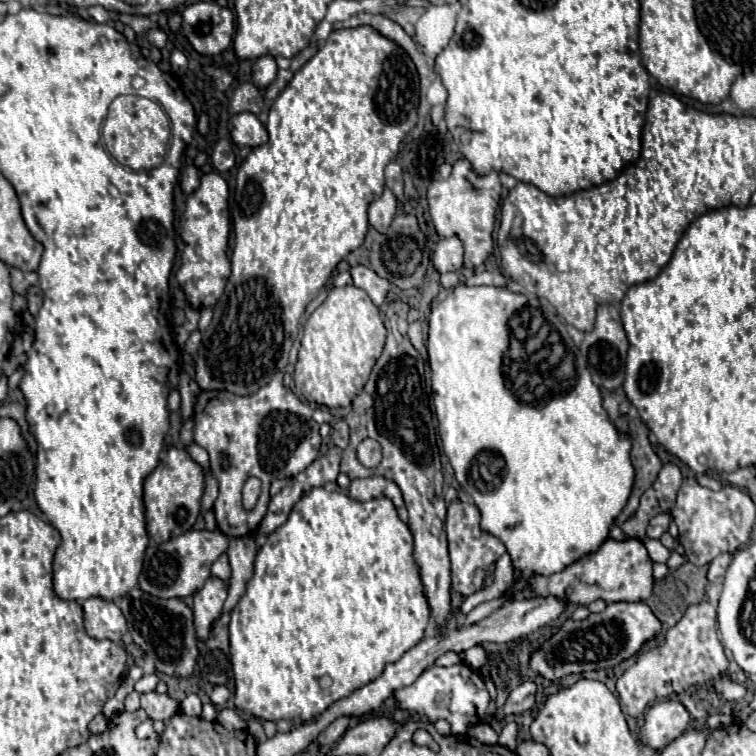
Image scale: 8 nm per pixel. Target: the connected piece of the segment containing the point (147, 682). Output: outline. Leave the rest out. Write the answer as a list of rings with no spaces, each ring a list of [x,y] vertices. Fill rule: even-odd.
[[[155,673],[144,674],[142,678],[135,683],[134,689],[139,693],[154,691],[159,681]]]

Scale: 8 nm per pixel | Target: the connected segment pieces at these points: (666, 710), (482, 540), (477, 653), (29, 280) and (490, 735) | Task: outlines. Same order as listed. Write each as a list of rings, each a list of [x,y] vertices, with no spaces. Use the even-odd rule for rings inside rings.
[[[656,702],[644,716],[640,742],[656,752],[666,748],[690,724],[690,714],[680,702]]]
[[[460,500],[448,504],[446,534],[448,534],[448,552],[452,562],[452,588],[462,596],[470,596],[482,588],[488,566],[494,564],[502,554],[506,554],[506,546],[496,536],[480,528],[478,508],[474,504],[464,504]]]
[[[474,646],[470,650],[466,650],[466,664],[474,670],[478,670],[480,666],[484,666],[488,662],[488,656],[484,654],[484,650],[480,646]]]
[[[10,268],[10,278],[12,278],[12,290],[16,294],[26,294],[26,290],[36,284],[36,272],[22,272],[18,268]]]
[[[482,722],[482,724],[476,724],[474,728],[468,728],[468,734],[484,744],[496,744],[498,742],[498,734],[492,730],[490,724]]]

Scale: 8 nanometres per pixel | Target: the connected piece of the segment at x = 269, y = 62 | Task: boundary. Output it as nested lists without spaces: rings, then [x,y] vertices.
[[[266,54],[266,56],[260,56],[260,58],[254,60],[252,80],[254,80],[256,86],[260,86],[260,88],[270,86],[276,80],[276,74],[278,74],[278,66],[276,66],[274,56]]]

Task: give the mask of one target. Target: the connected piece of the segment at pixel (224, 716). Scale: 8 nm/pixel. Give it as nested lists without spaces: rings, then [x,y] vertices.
[[[220,710],[216,718],[226,730],[248,730],[248,722],[240,718],[234,710]]]

